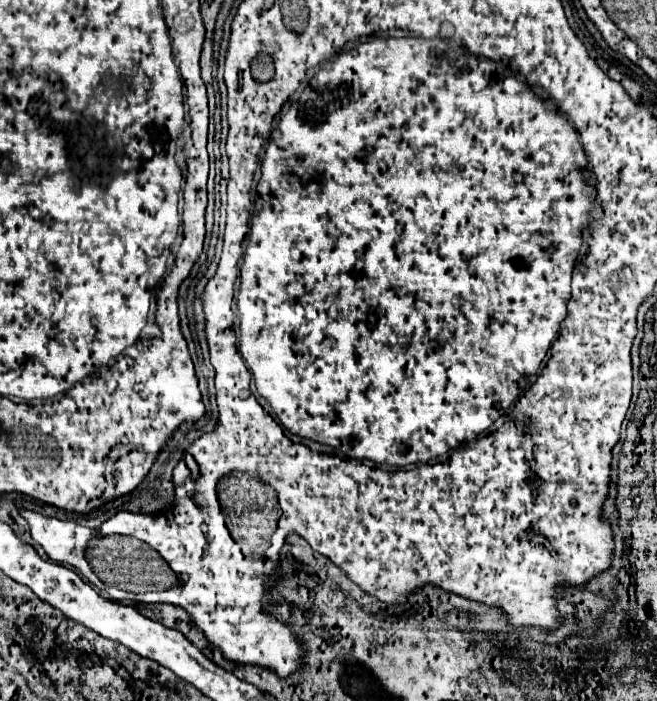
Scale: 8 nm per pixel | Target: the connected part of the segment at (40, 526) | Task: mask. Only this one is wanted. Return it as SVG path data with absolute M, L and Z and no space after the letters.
M21 511L21 515L27 519L29 523L29 529L31 529L31 537L45 549L45 553L51 557L51 561L57 561L57 563L65 563L65 565L71 565L80 571L84 579L98 587L105 595L109 595L109 599L118 600L118 594L116 588L109 588L99 580L97 575L93 573L93 569L89 567L89 561L85 555L85 549L87 543L95 538L95 533L88 527L80 526L74 521L64 520L55 517L43 517L39 513L33 513L33 511Z

